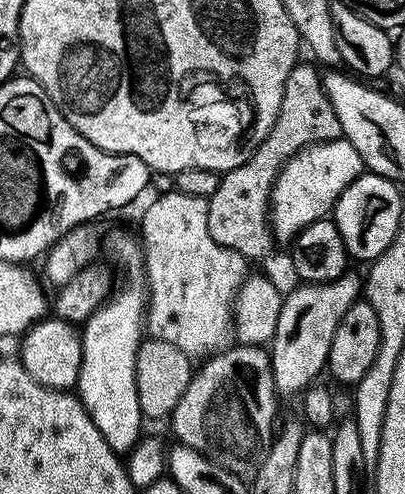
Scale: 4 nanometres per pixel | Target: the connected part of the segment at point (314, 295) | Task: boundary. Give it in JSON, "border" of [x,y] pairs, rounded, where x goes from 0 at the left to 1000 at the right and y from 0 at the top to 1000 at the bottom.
{"border":[[[872,555],[830,563],[798,575],[733,577],[719,591],[696,601],[691,646],[681,652],[677,686],[662,698],[667,745],[677,751],[677,789],[689,804],[733,804],[756,791],[768,777],[798,759],[810,725],[810,706],[820,700],[820,676],[830,676],[830,660],[840,660],[840,644],[889,605],[899,591],[899,575]]]}

